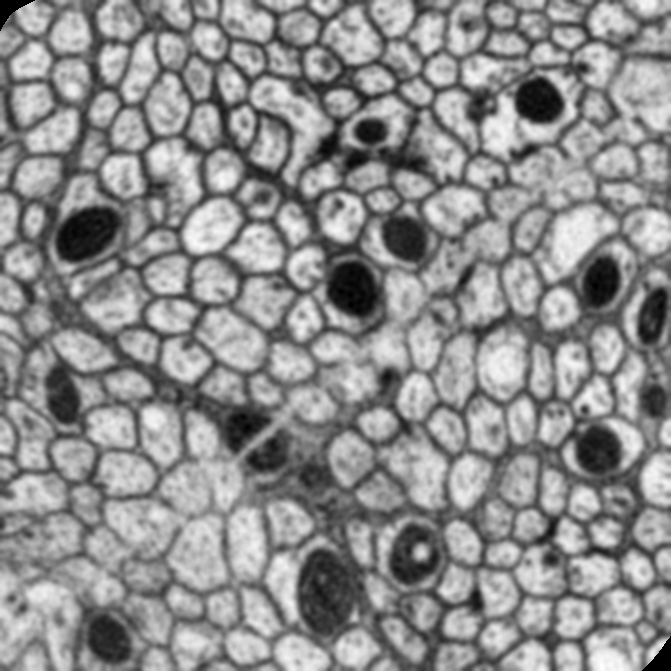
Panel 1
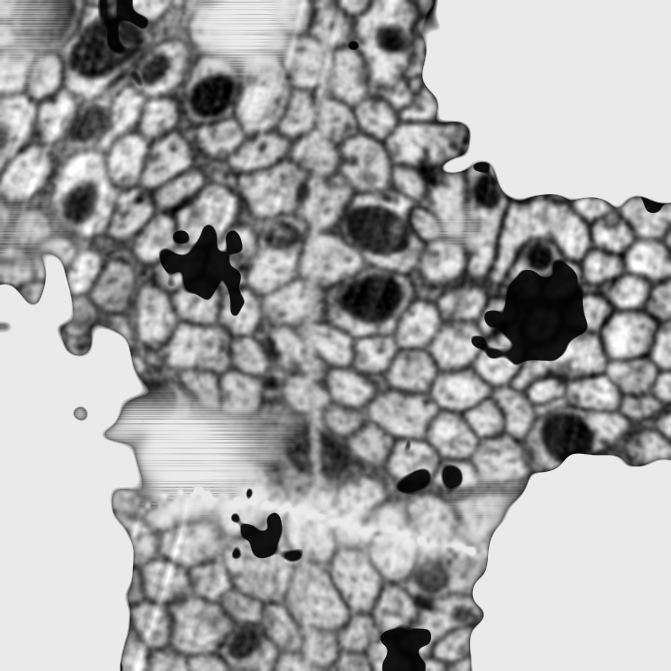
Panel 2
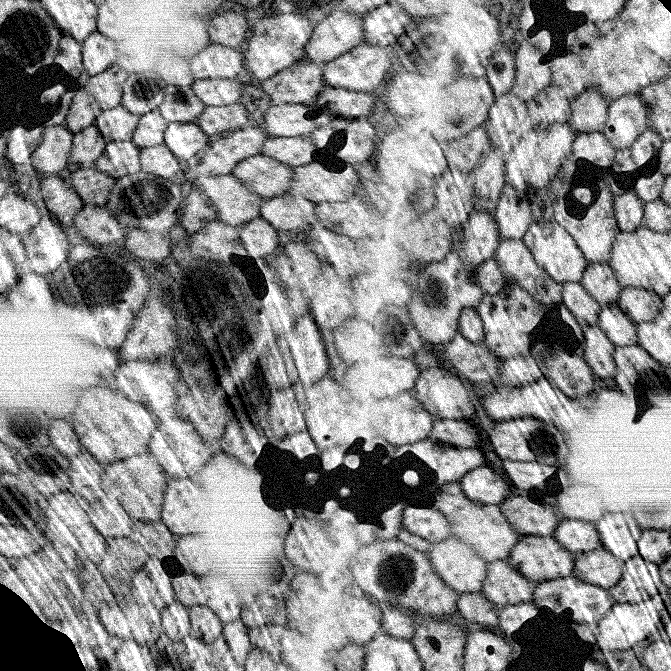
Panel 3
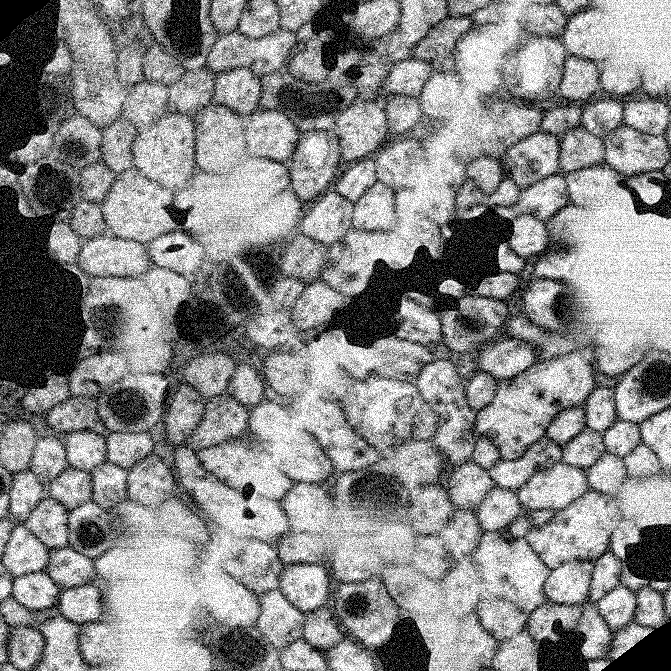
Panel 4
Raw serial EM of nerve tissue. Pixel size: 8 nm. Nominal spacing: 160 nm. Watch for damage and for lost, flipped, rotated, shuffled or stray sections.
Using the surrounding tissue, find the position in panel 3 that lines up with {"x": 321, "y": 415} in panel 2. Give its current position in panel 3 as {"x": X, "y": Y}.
{"x": 267, "y": 348}

